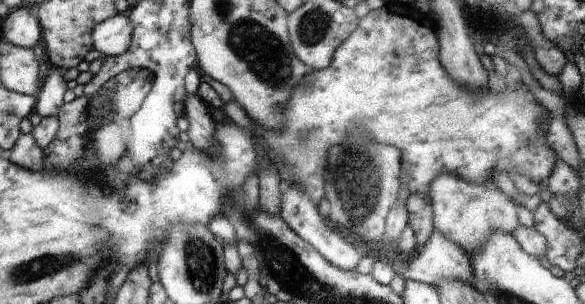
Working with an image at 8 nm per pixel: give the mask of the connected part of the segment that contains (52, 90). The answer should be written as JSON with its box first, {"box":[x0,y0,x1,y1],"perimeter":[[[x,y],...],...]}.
{"box":[36,66,66,118],"perimeter":[[[52,66],[45,78],[43,91],[36,96],[37,113],[43,118],[56,118],[60,108],[64,105],[66,89],[63,72]]]}

